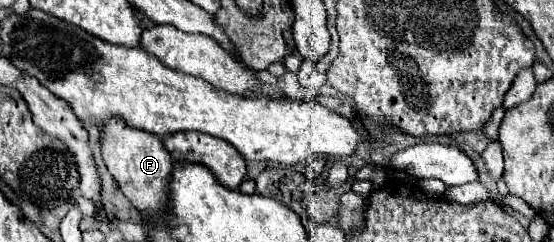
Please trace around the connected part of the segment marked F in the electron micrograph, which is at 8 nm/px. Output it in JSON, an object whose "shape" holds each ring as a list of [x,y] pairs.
{"shape":[[[111,117],[101,131],[101,153],[109,173],[117,179],[119,189],[125,193],[131,205],[143,215],[151,213],[153,219],[161,217],[161,209],[167,207],[167,183],[173,169],[171,155],[165,149],[163,141],[153,133],[145,133],[141,129],[125,125],[123,121],[119,121],[119,117]]]}

